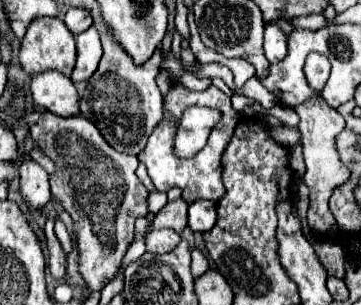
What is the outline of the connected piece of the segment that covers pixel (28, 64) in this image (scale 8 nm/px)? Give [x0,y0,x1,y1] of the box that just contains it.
[18,16,76,76]

